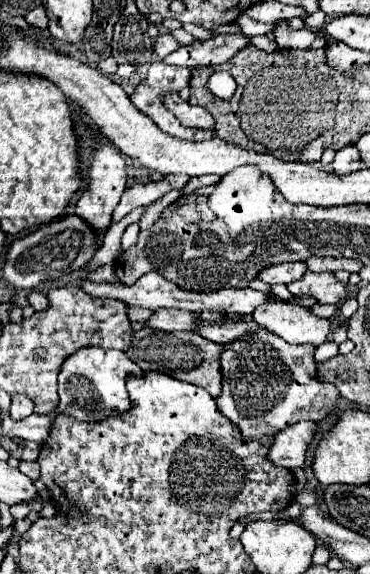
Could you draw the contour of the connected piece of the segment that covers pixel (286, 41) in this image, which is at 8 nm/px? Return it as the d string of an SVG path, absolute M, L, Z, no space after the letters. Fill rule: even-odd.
M278 20L274 28L278 48L310 48L316 38L315 33L307 29L290 30L286 22L288 20Z

